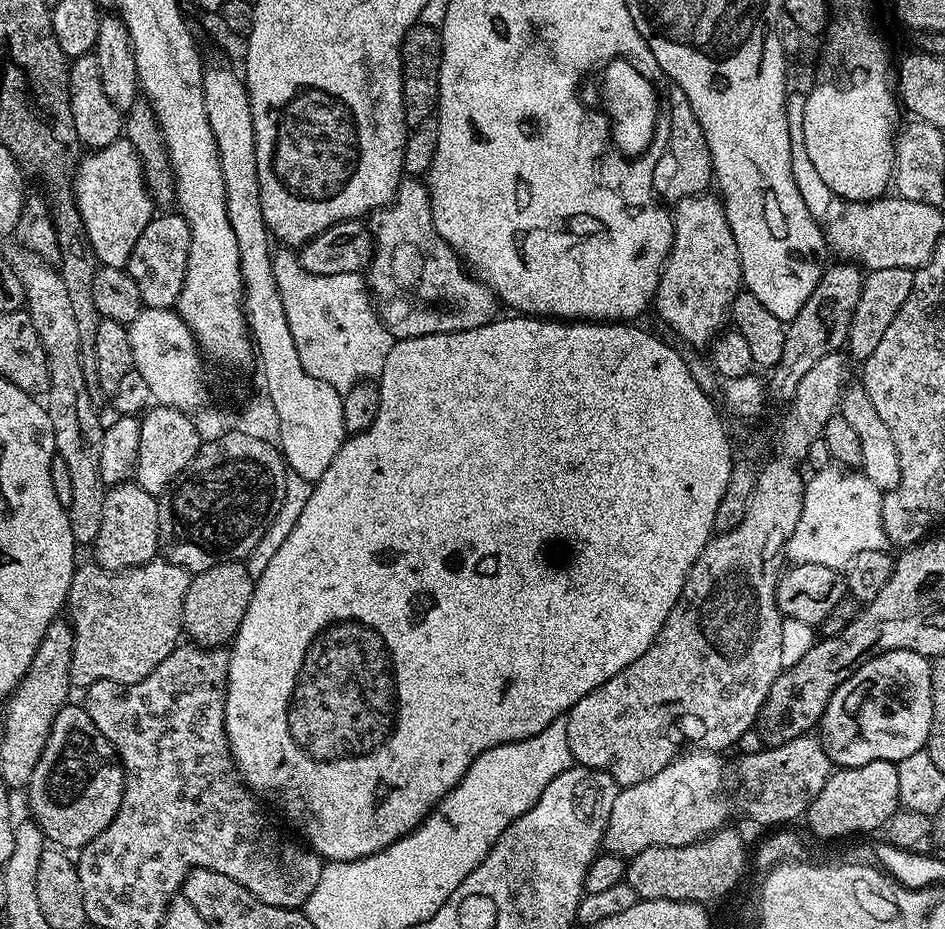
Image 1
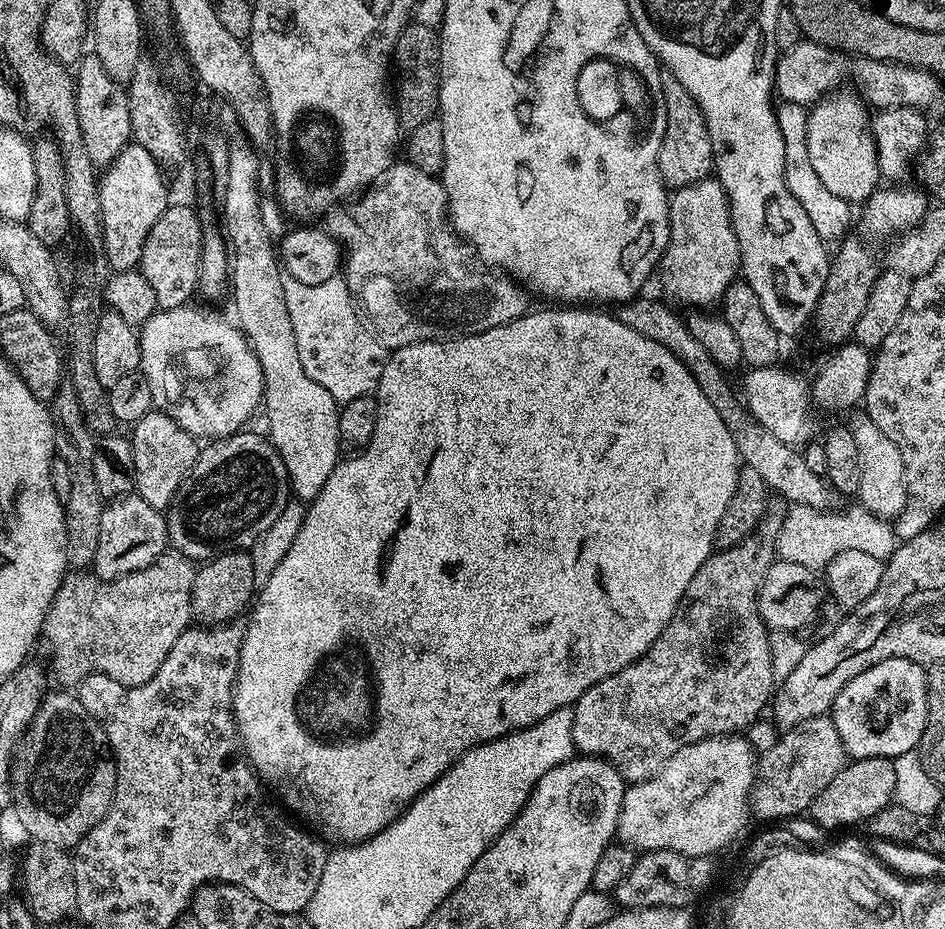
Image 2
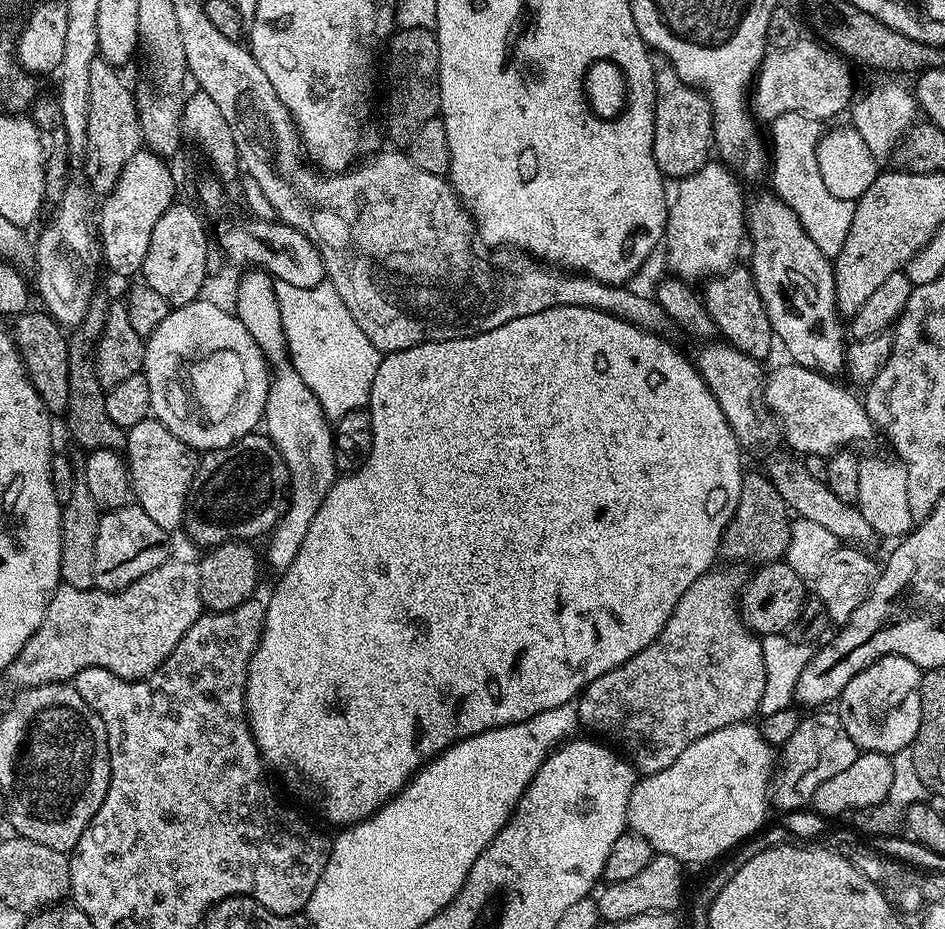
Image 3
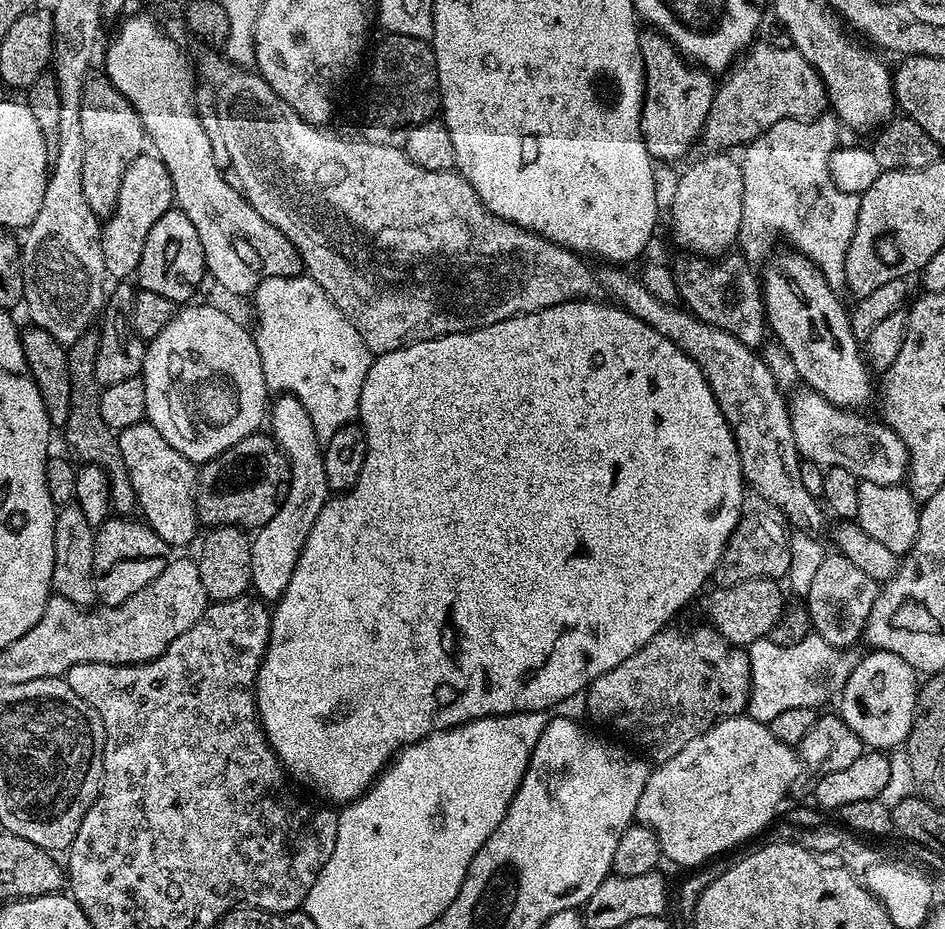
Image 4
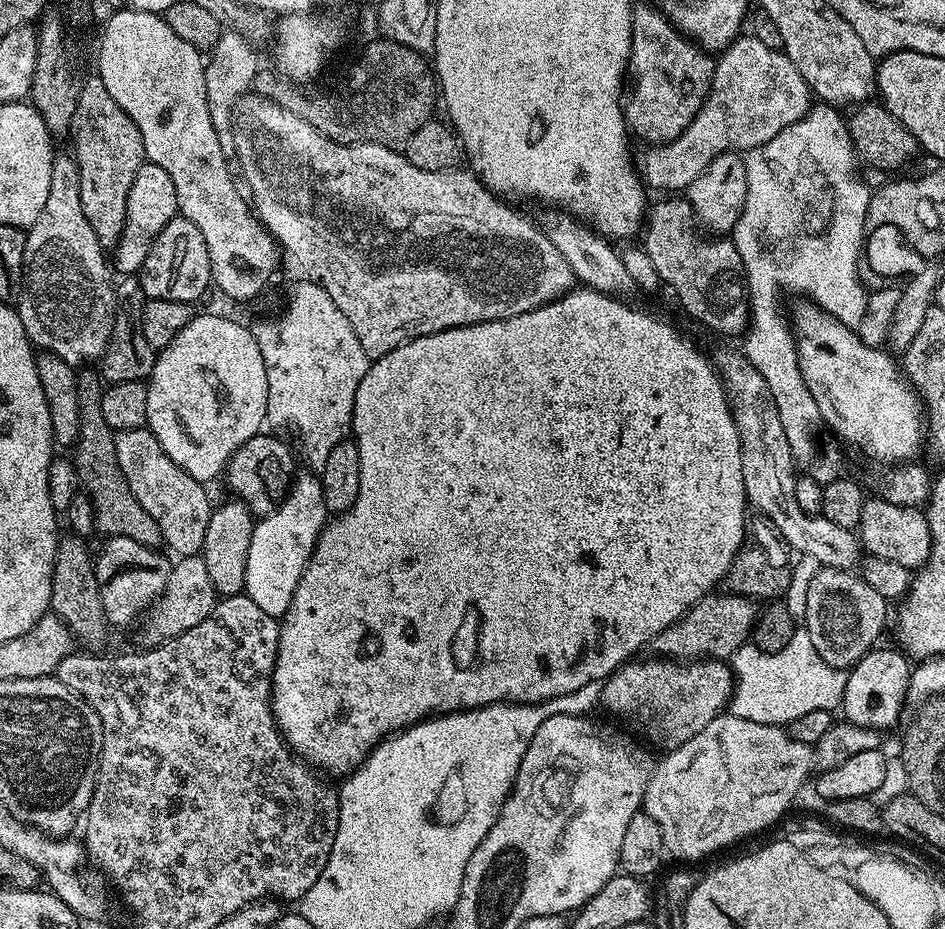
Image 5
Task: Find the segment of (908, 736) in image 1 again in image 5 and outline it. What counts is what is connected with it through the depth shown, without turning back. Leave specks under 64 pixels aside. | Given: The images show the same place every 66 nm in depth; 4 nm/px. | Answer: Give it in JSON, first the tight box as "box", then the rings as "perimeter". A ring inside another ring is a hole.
{"box":[842,650,912,730],"perimeter":[[[900,650],[880,651],[867,652],[848,672],[842,705],[843,719],[847,723],[857,724],[863,728],[885,730],[884,728],[894,727],[899,722],[904,708],[906,709],[908,683],[912,677],[909,657]]]}

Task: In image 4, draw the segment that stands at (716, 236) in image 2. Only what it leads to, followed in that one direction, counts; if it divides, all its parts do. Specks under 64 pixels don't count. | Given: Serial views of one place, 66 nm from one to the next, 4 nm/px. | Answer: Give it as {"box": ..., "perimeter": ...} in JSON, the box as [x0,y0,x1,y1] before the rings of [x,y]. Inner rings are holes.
{"box":[672,154,742,258],"perimeter":[[[708,154],[705,160],[692,165],[680,176],[676,189],[672,192],[672,236],[685,248],[685,253],[696,258],[720,258],[729,251],[728,248],[740,239],[742,226],[742,174],[739,159],[731,160],[728,154]]]}

